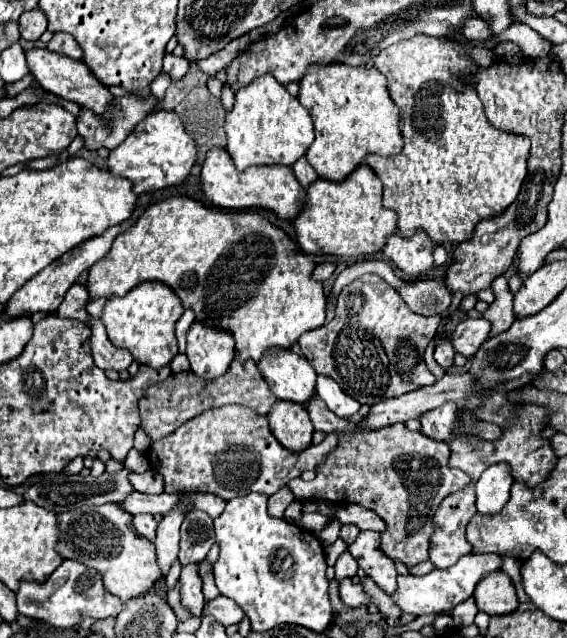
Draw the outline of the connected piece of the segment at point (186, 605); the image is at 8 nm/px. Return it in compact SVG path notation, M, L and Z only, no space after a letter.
M196 564L182 566L182 574L180 574L180 604L190 616L194 616L194 618L202 616L204 596L202 596L202 582L200 582L200 576L196 572Z

